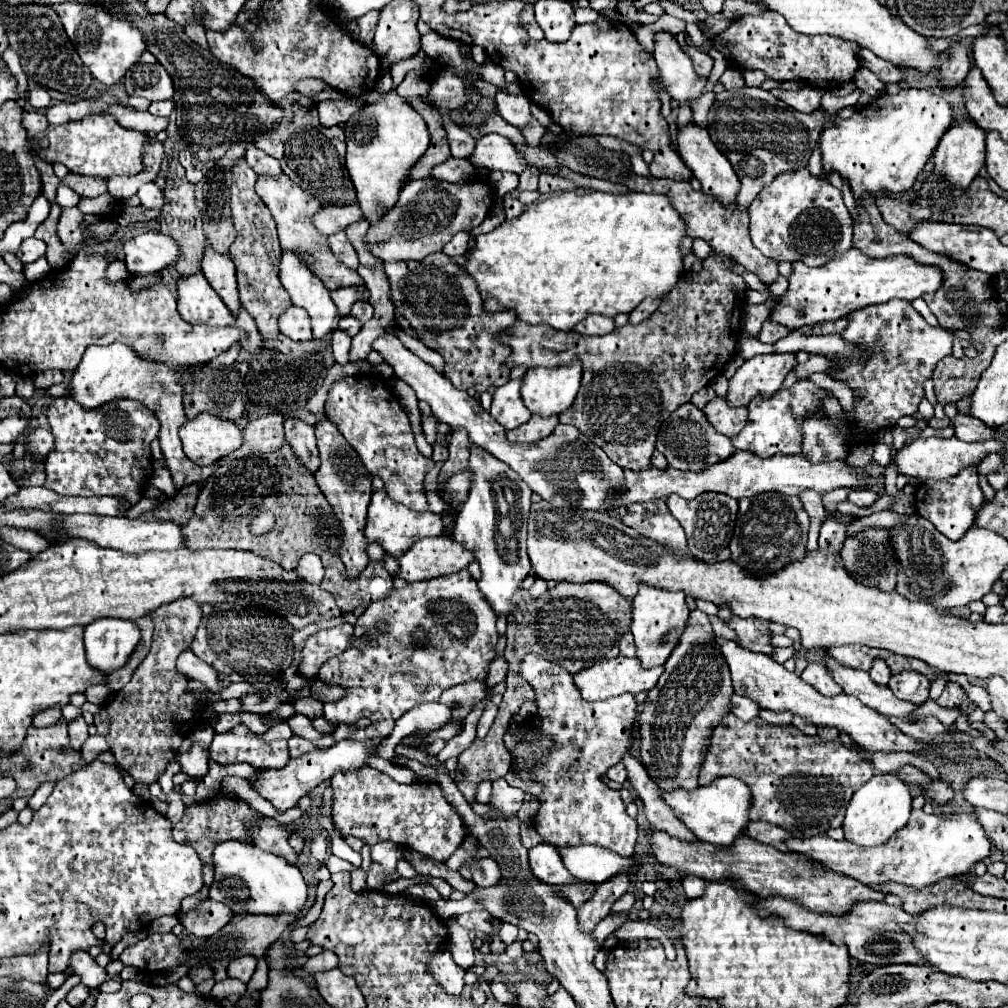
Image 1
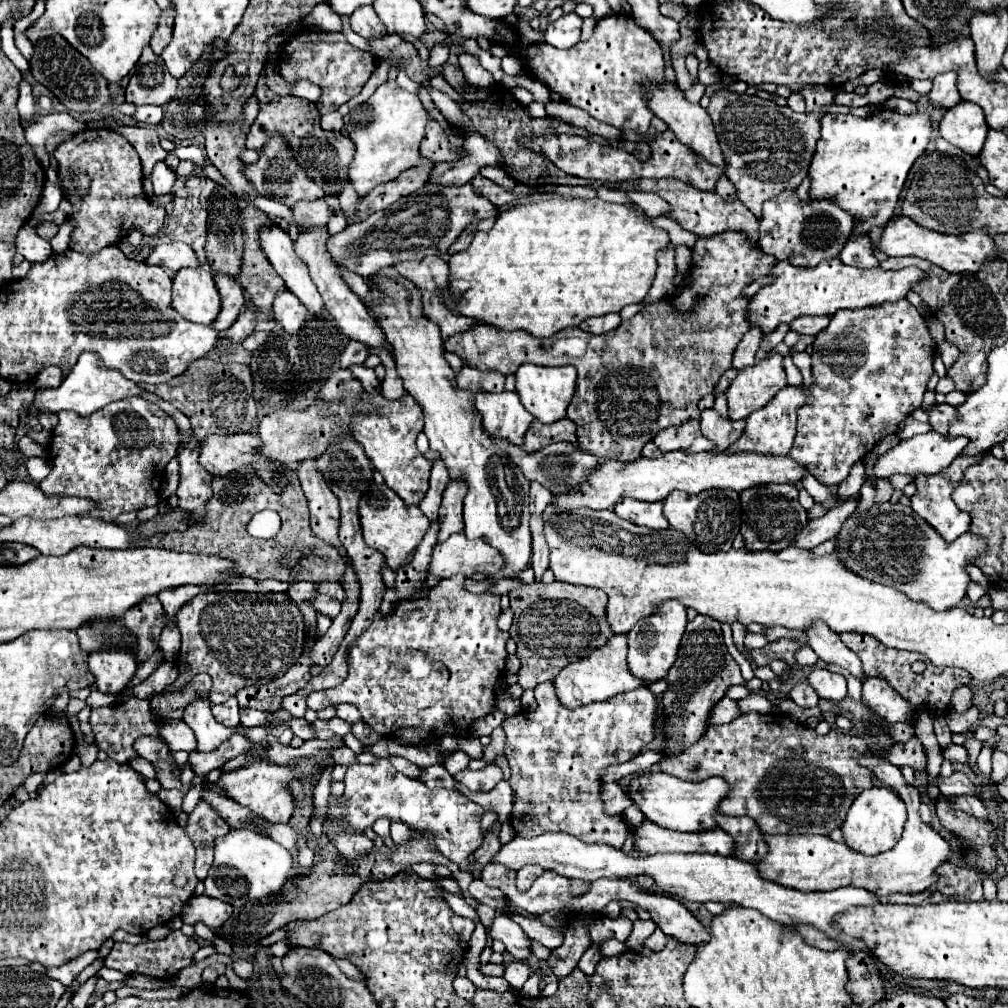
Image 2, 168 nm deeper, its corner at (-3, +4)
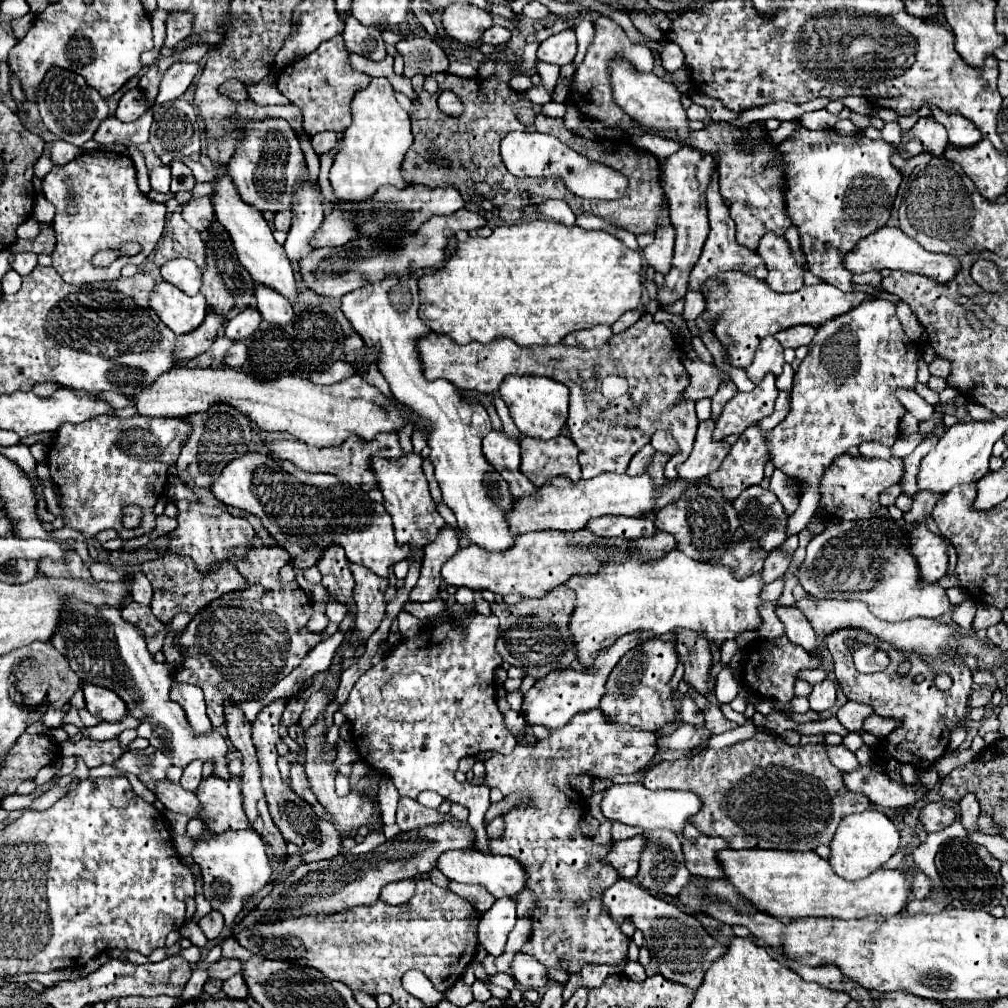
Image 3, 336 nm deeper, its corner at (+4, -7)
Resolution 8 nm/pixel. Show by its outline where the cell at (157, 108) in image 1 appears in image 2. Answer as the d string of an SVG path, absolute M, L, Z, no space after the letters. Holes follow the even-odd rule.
M151 104L137 106L135 118L137 118L139 122L147 122L147 124L159 124L159 122L161 122L161 118L163 118L163 108L161 108L161 106L151 106Z

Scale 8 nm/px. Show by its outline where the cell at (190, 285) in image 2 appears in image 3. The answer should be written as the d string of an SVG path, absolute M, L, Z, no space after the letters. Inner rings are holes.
M166 281L154 287L150 295L150 309L156 311L162 323L176 335L194 331L208 313L206 299L200 293L196 297L188 297L176 285L170 285Z

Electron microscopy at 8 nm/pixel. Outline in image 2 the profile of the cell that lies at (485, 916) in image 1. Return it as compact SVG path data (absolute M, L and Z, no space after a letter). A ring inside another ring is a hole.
M497 914L489 926L489 936L493 940L501 940L517 960L527 960L531 954L529 938L521 930L517 922L513 922L507 914Z

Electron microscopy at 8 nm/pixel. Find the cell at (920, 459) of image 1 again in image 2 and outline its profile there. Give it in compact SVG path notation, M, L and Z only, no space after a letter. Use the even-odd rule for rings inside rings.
M935 430L913 436L909 440L901 440L893 450L885 452L883 456L877 458L877 464L873 468L875 478L887 478L891 474L907 474L907 476L921 476L921 474L939 474L941 470L949 468L949 464L963 452L963 448L969 444L969 438L957 436L957 438L947 438L943 434L937 434Z

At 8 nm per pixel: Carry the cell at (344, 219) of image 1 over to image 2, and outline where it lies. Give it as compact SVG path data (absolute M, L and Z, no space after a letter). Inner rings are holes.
M313 200L313 202L297 202L297 206L291 208L293 216L299 224L303 226L327 226L327 222L331 220L331 216L335 216L333 208L327 206L327 202L321 200Z

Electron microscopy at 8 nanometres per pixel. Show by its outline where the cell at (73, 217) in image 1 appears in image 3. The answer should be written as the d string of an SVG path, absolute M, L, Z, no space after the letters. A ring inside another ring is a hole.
M30 217L28 221L24 221L24 223L16 229L16 235L18 235L20 239L34 239L38 233L40 233L40 225L38 225L38 221L36 221L34 217Z

